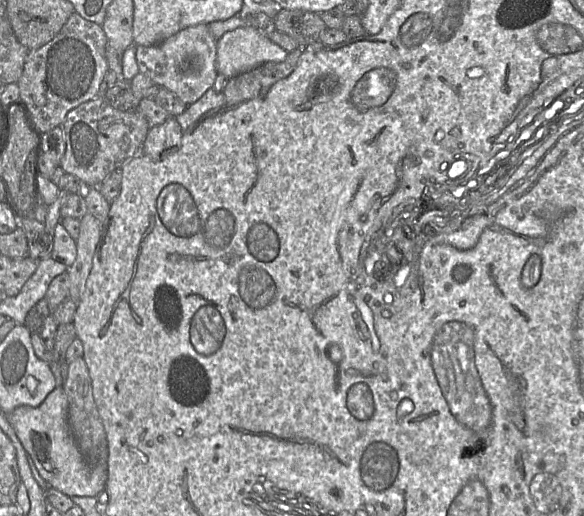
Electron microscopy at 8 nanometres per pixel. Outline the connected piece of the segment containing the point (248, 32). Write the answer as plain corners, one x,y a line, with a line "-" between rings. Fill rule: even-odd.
251,24
226,32
217,41
217,72
230,79
266,62
283,61
287,55
288,51

